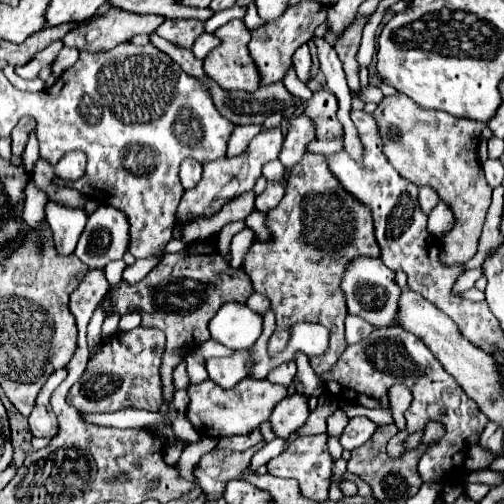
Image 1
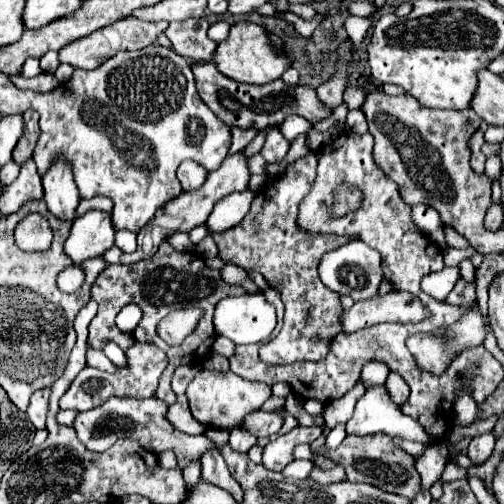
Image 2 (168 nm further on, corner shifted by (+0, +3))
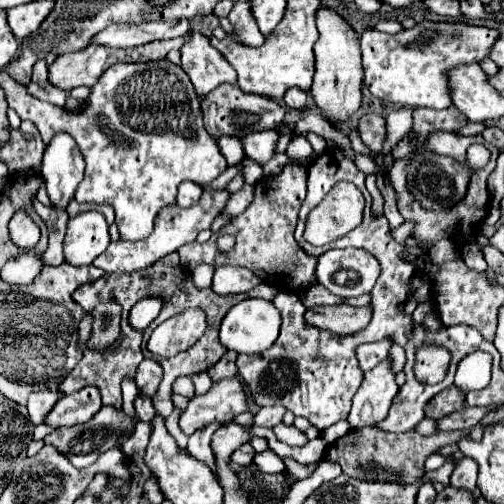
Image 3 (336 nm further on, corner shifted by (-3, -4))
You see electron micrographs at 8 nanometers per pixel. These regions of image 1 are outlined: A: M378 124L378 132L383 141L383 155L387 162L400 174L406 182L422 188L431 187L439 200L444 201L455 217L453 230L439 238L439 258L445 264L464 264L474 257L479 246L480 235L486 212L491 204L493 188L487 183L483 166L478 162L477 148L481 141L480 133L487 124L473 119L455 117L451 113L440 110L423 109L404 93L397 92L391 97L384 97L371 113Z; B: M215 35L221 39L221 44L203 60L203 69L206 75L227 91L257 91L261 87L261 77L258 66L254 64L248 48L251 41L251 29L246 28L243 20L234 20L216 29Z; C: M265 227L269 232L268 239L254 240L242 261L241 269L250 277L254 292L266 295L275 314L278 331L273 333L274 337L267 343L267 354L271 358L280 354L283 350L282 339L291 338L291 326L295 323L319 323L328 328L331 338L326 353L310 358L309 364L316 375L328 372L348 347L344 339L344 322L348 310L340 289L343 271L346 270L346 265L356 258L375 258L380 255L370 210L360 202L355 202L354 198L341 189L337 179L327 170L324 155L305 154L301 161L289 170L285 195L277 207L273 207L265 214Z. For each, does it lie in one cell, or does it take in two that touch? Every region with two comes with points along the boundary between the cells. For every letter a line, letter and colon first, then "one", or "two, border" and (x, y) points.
A: one
B: one
C: one

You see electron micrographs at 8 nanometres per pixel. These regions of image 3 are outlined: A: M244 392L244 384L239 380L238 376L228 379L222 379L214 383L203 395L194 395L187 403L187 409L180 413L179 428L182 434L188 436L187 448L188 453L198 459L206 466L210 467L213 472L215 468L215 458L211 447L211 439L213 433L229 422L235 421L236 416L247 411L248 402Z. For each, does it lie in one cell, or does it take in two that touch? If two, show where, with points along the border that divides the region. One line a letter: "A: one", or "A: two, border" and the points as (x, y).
A: two, border (222, 423), (218, 421), (209, 422), (188, 436)

